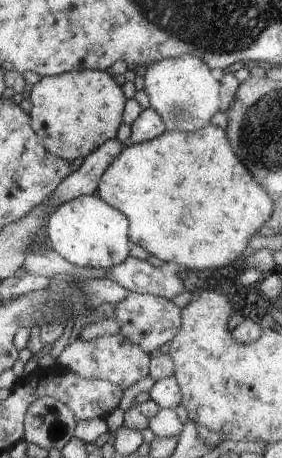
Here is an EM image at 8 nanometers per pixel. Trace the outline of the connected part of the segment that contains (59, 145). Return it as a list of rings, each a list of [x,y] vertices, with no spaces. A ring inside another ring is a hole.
[[[74,70],[57,76],[46,76],[33,85],[30,91],[30,119],[32,127],[46,148],[53,156],[74,161],[77,157],[86,157],[109,139],[116,137],[122,121],[122,112],[126,98],[121,86],[102,70]]]

